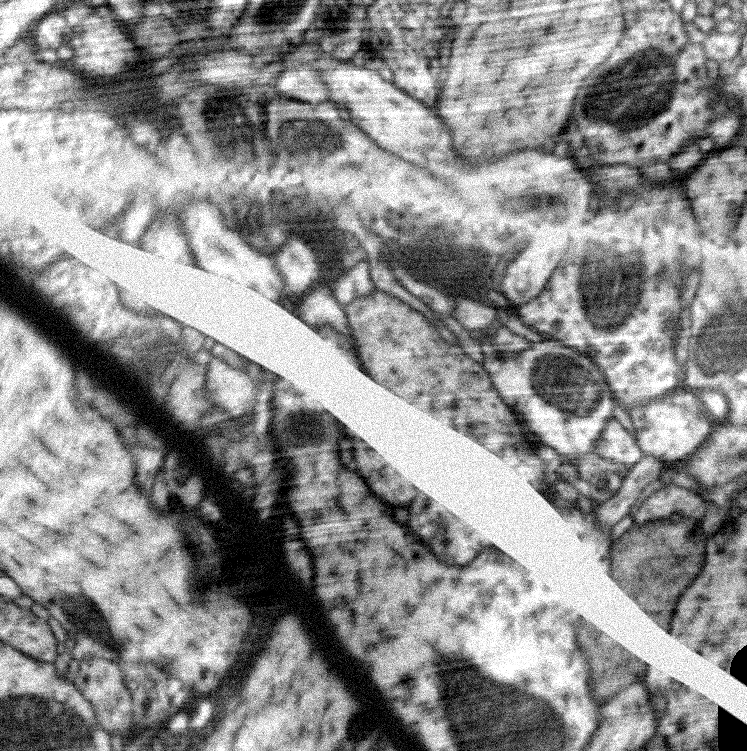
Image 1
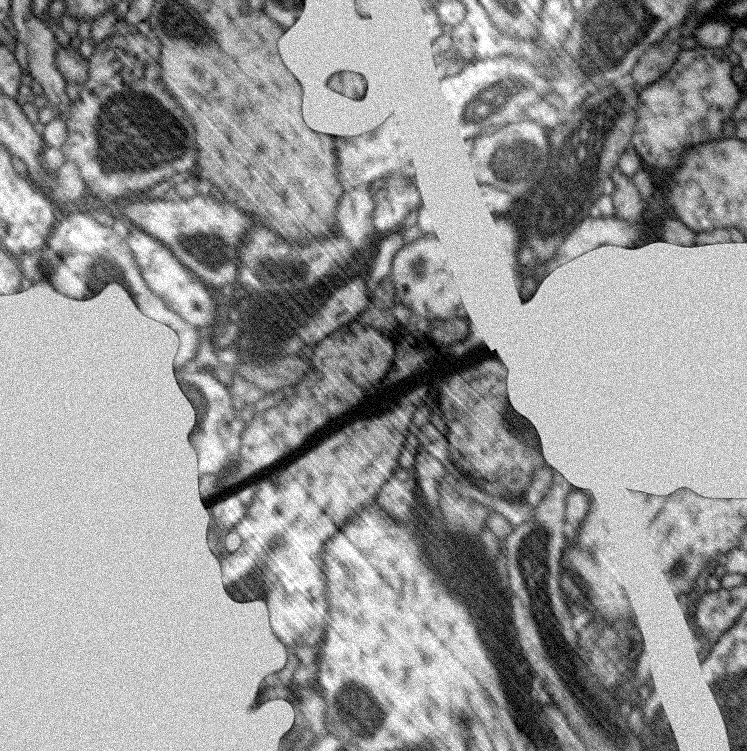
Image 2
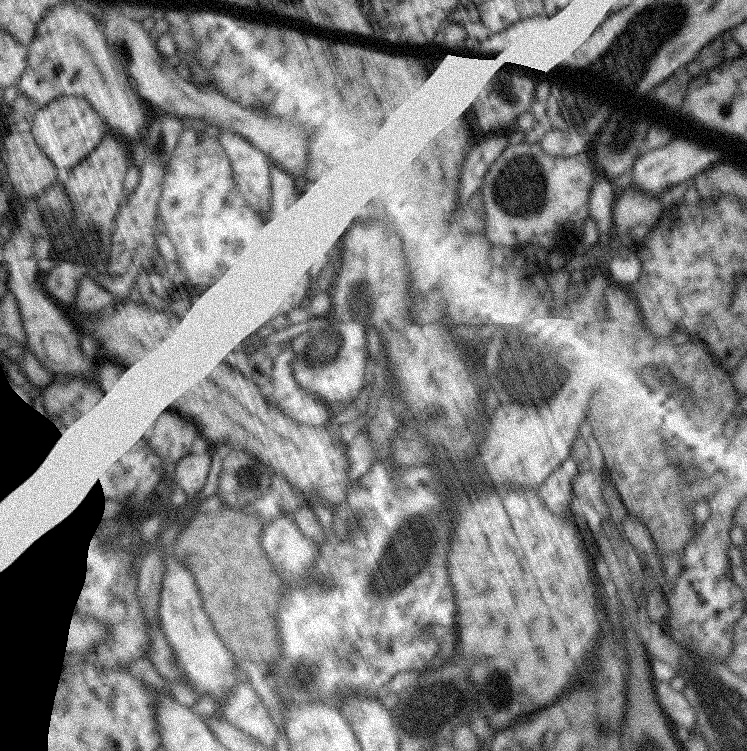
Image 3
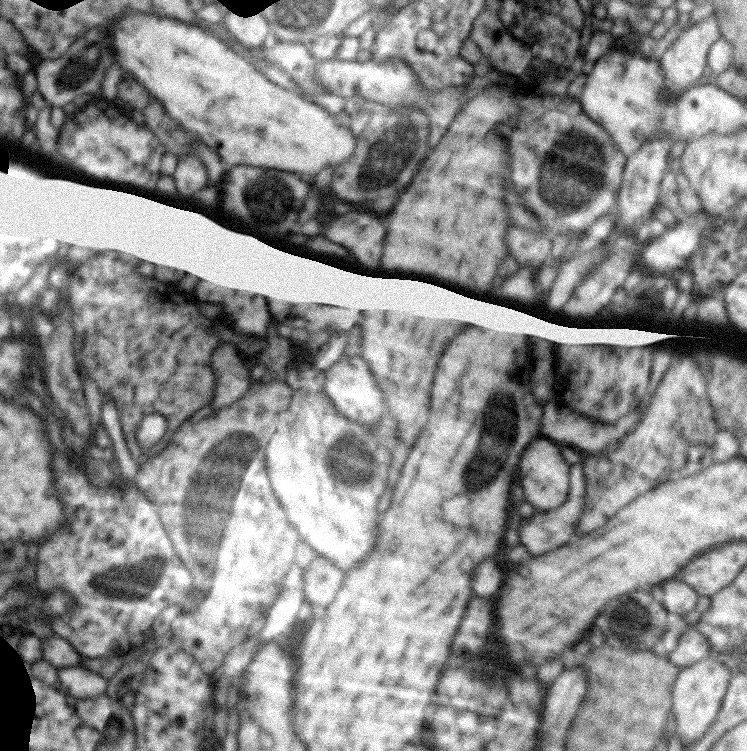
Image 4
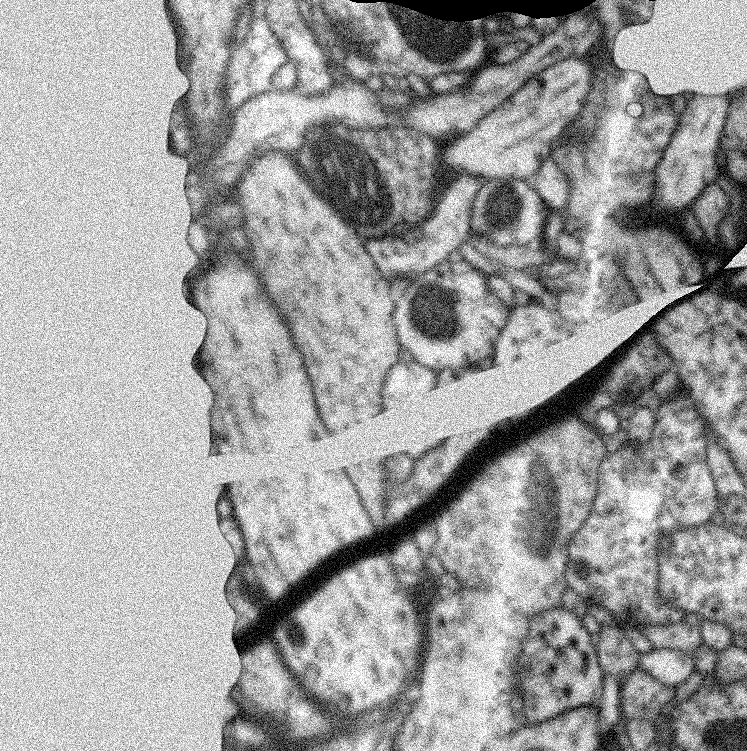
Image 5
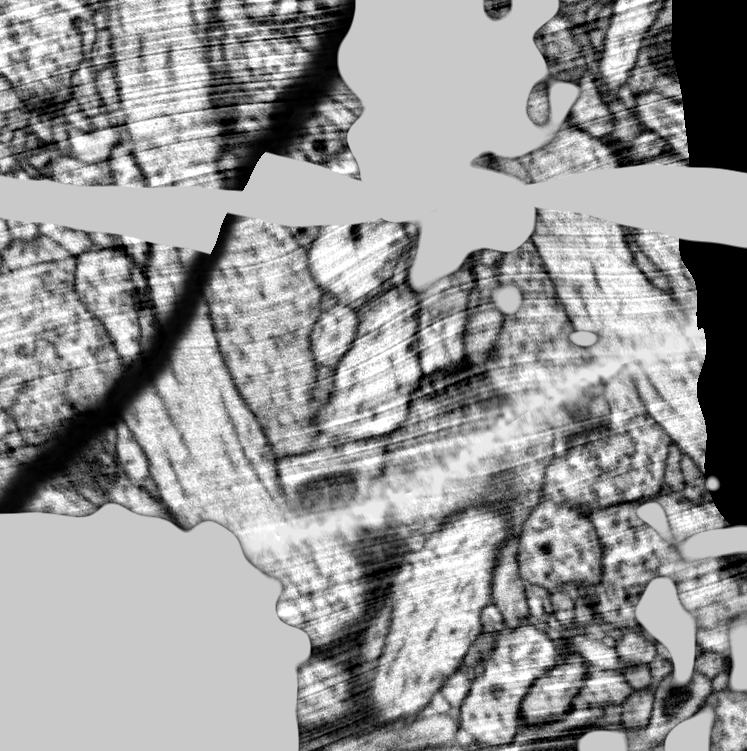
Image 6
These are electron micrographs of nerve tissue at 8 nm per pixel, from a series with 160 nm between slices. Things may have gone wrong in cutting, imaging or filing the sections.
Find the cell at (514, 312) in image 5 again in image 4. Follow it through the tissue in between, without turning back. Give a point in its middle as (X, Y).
(242, 299)

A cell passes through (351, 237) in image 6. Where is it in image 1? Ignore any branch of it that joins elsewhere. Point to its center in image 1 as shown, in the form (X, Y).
(297, 267)

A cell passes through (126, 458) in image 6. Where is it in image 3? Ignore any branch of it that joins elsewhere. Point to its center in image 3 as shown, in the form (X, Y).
(302, 407)

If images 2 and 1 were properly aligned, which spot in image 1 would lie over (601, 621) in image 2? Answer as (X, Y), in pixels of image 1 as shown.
(123, 629)

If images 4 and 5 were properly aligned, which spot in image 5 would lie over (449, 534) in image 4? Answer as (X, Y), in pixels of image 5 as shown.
(305, 556)

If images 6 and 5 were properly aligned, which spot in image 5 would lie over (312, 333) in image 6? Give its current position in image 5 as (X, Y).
(403, 379)

